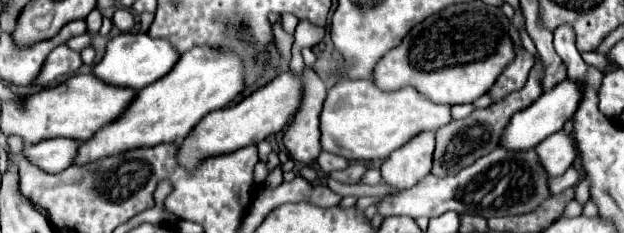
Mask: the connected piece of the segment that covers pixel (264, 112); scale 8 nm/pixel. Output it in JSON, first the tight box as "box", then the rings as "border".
{"box":[178,72,304,170],"border":[[[292,72],[278,74],[272,82],[258,88],[242,102],[230,108],[214,110],[206,118],[202,118],[202,122],[194,126],[190,138],[186,138],[186,142],[182,144],[178,152],[178,160],[182,162],[182,166],[188,166],[192,170],[198,166],[198,162],[202,162],[208,156],[234,152],[238,148],[262,142],[266,136],[276,134],[290,124],[294,114],[300,110],[302,96],[304,96],[304,86],[300,74],[292,74]]]}

